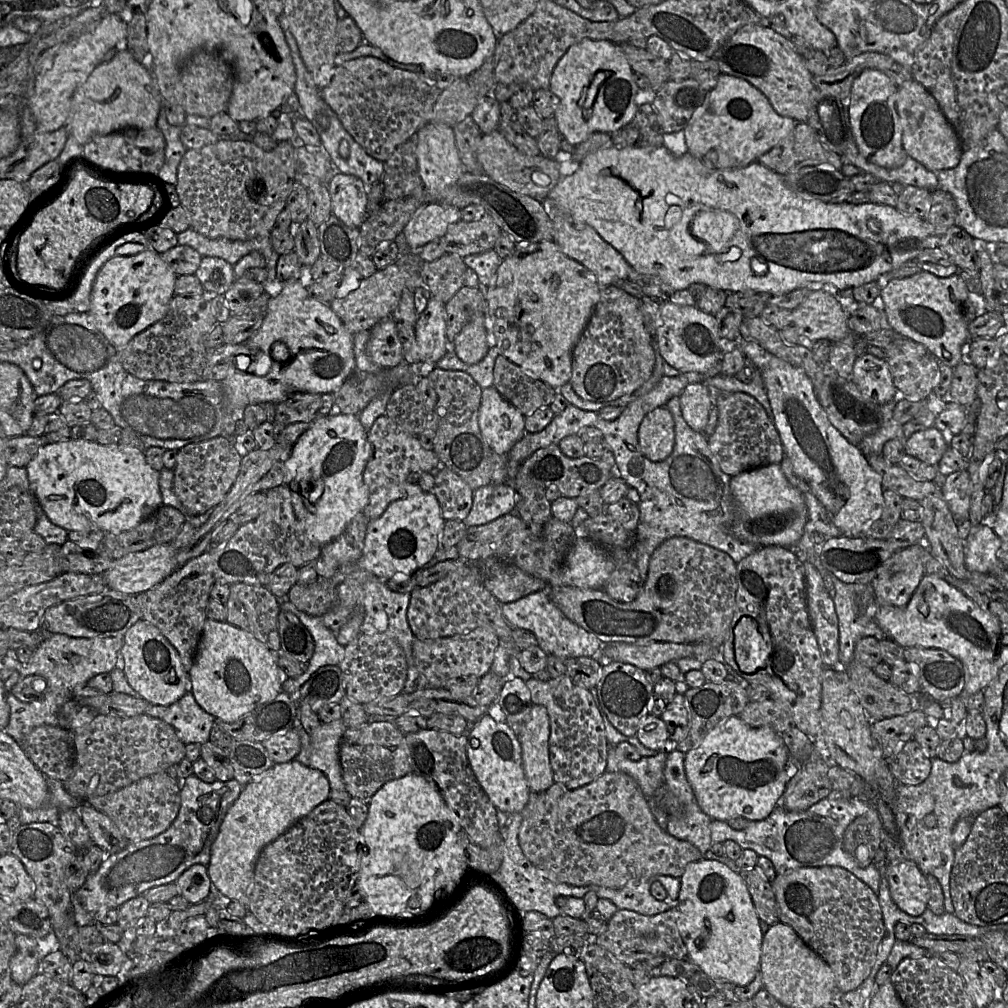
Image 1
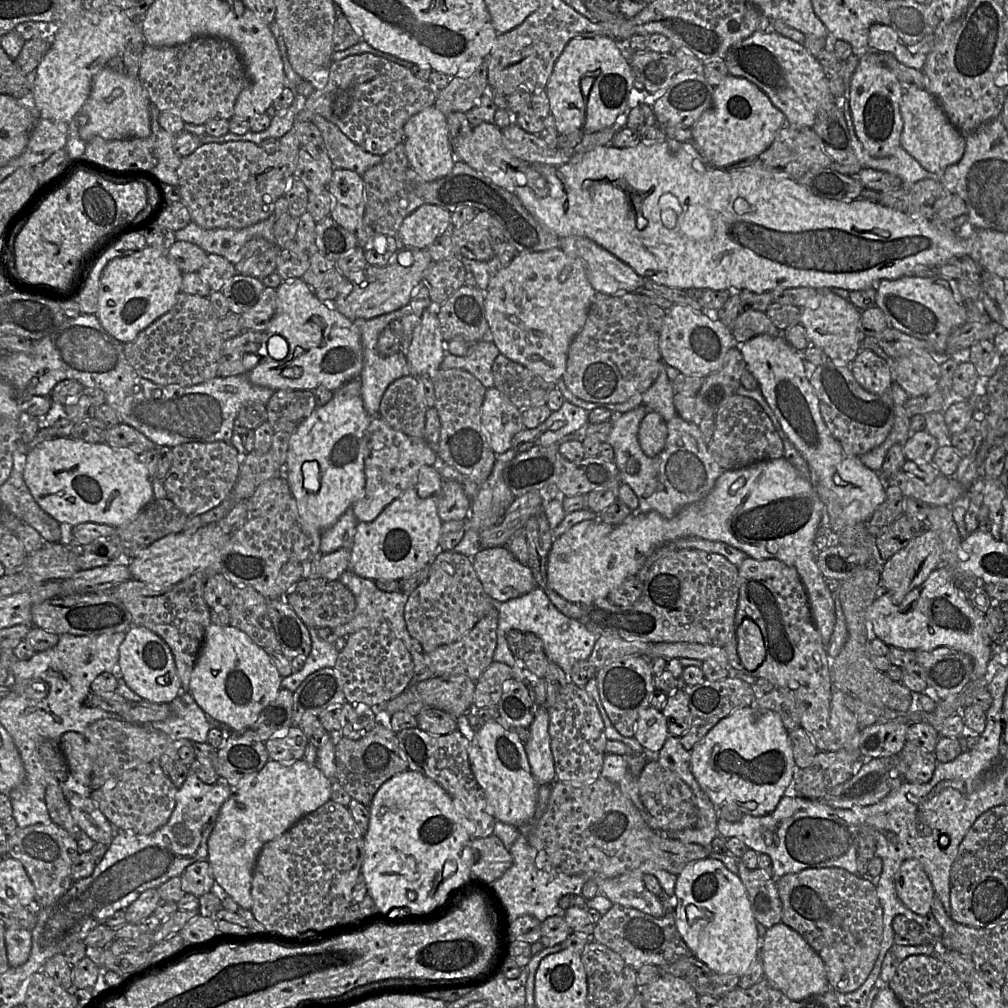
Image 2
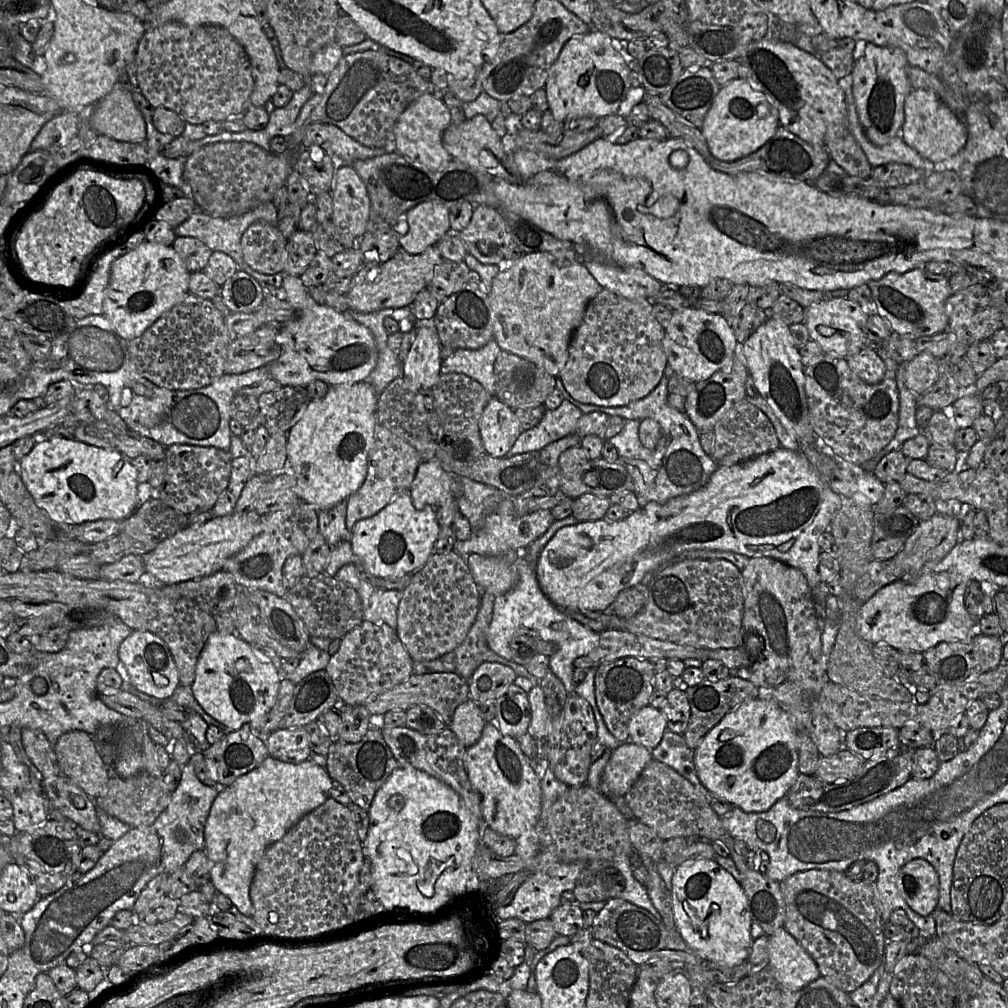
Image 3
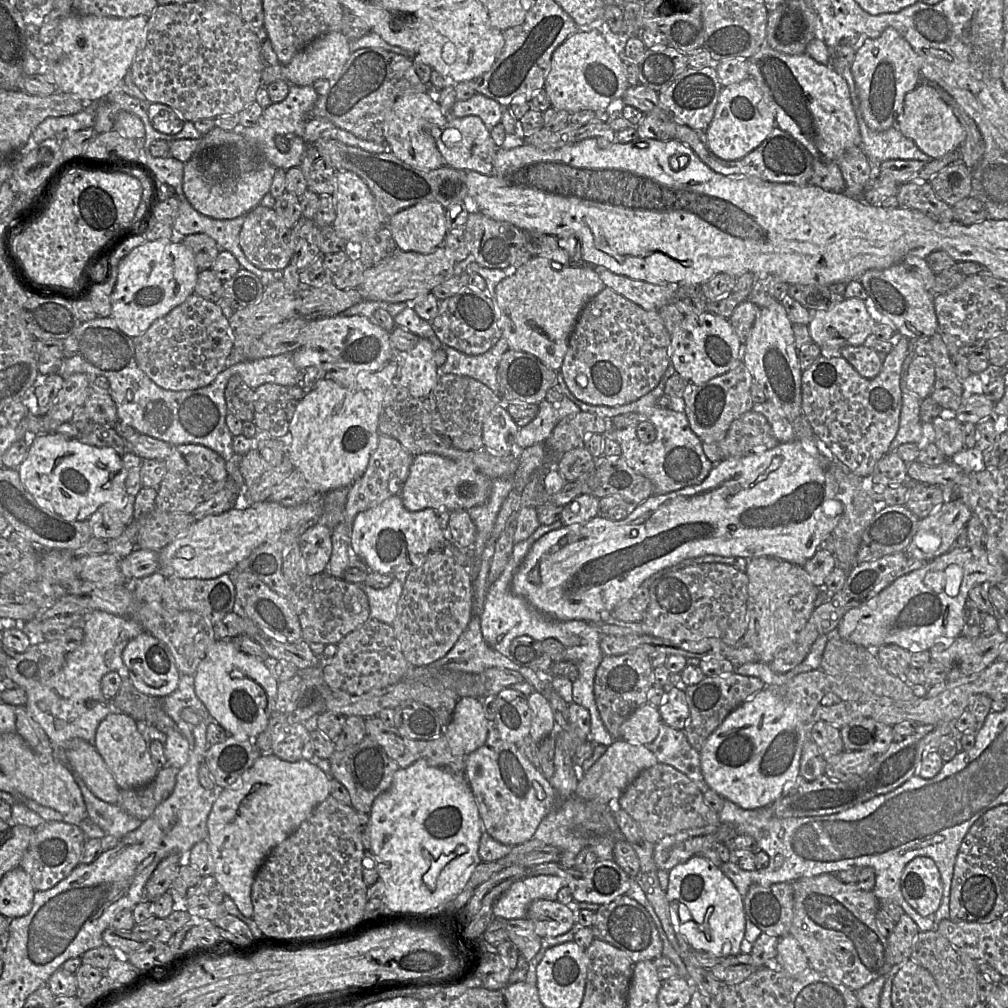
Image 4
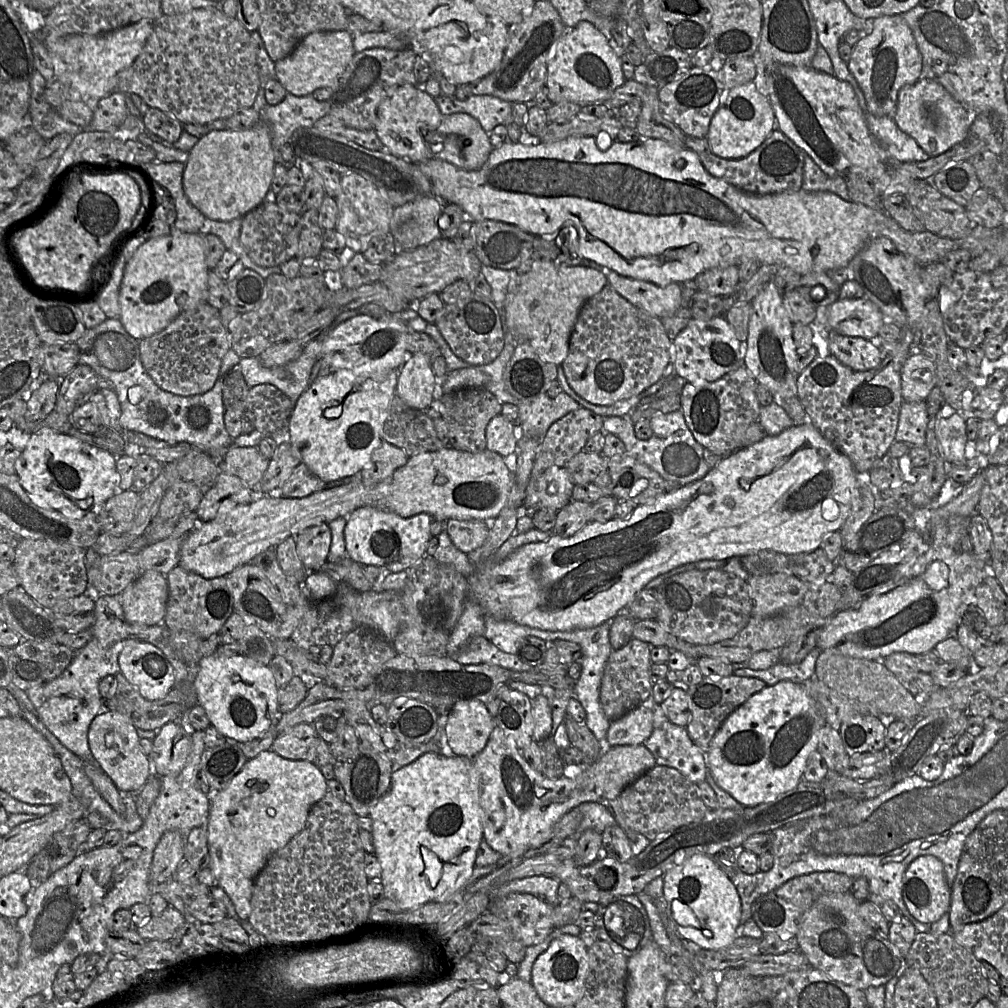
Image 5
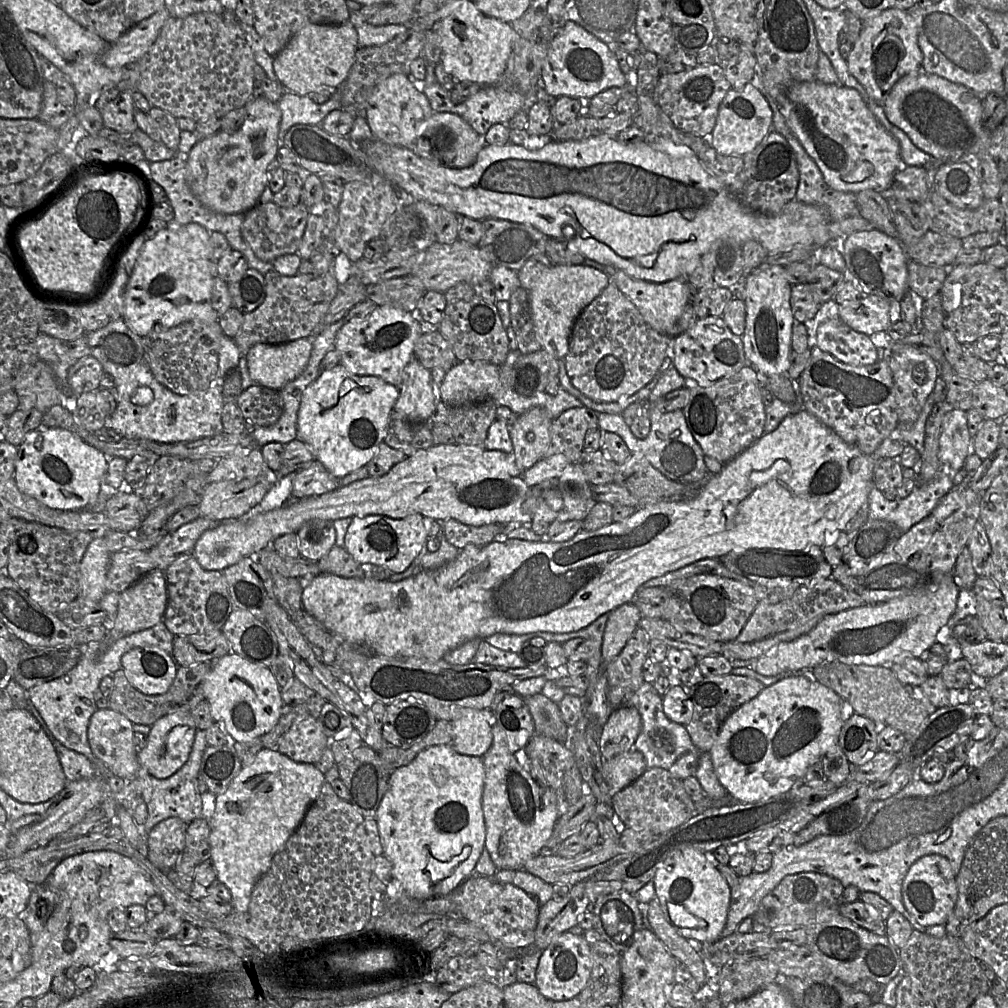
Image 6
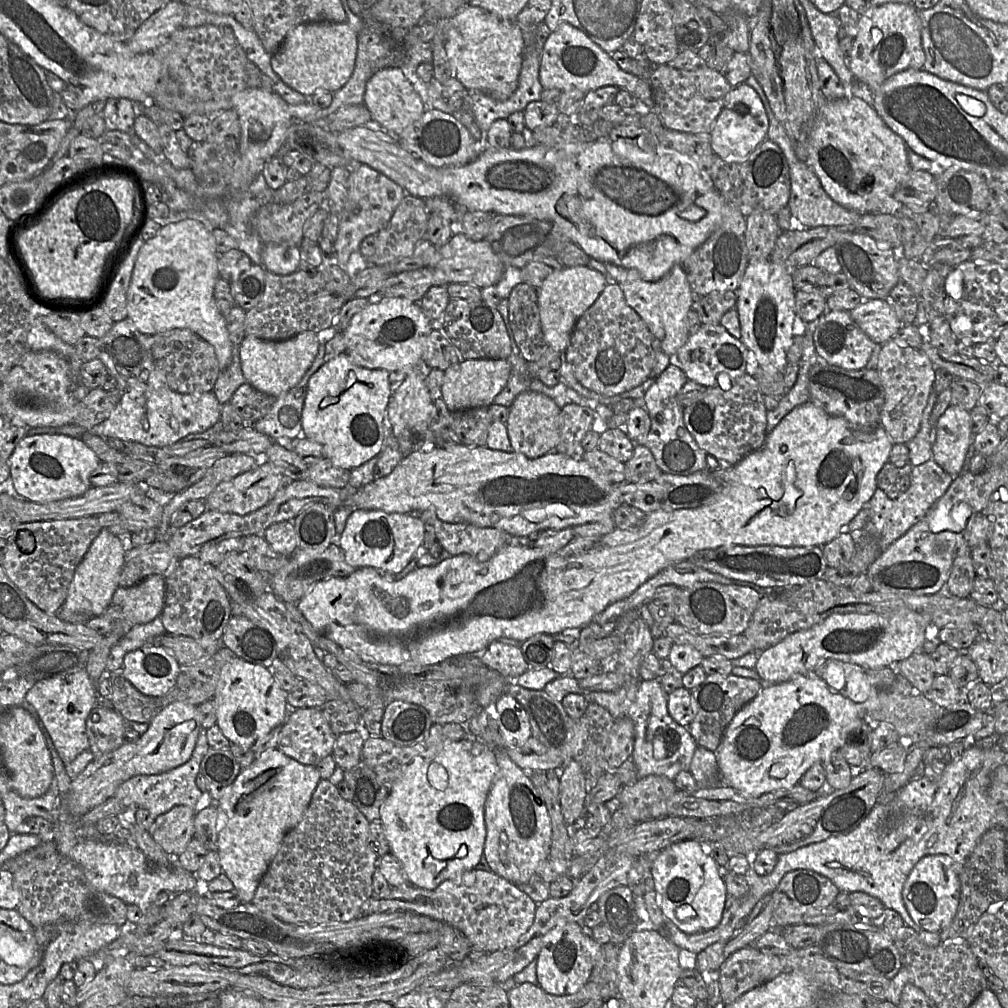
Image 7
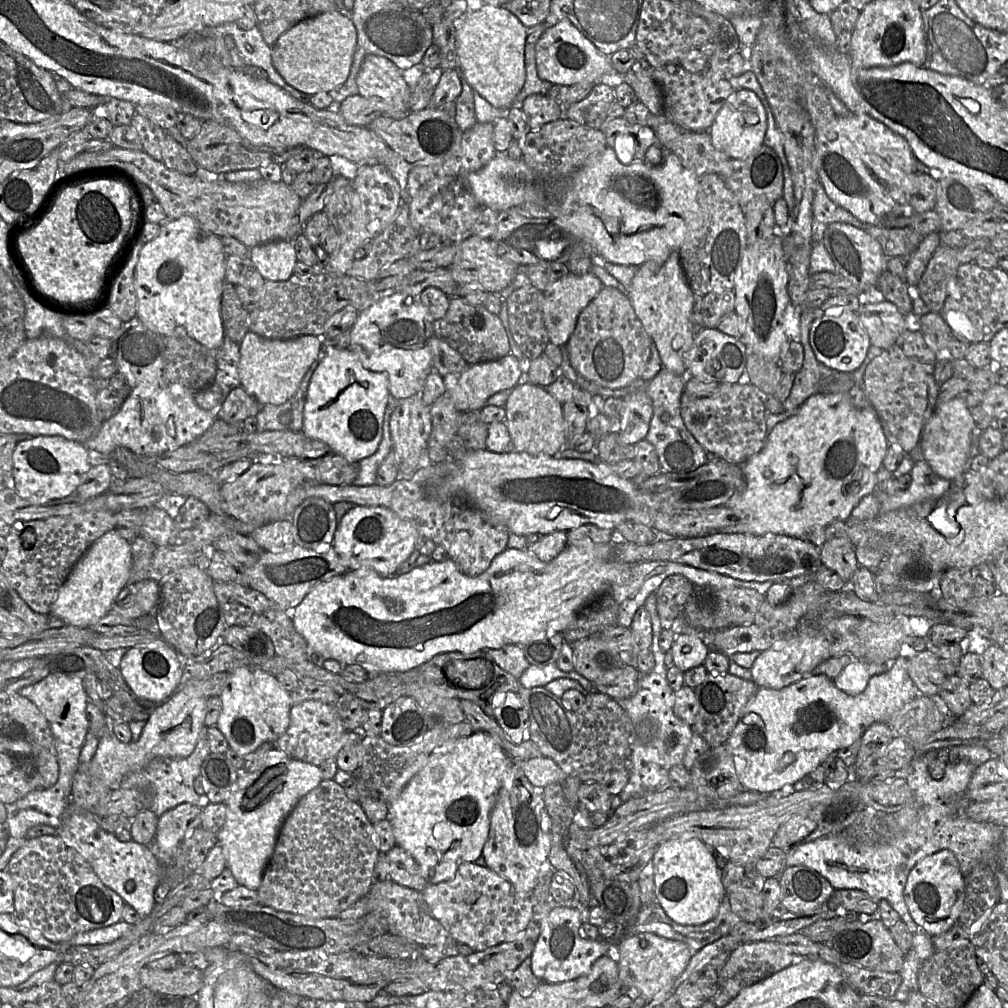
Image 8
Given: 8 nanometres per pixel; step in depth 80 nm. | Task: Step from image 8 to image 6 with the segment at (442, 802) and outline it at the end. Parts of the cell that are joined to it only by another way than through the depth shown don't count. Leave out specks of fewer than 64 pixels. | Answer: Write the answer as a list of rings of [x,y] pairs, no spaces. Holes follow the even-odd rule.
[[[452,745],[432,746],[409,764],[394,770],[376,812],[384,854],[392,863],[392,879],[409,898],[434,899],[456,890],[475,872],[485,848],[486,827],[482,808],[485,769],[482,757],[459,754]]]

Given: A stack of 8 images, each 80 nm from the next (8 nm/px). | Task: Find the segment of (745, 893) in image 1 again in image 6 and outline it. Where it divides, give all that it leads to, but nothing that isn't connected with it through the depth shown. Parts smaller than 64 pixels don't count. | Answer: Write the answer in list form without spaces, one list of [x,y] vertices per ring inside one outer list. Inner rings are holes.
[[[691,847],[673,851],[656,871],[653,882],[664,917],[680,935],[703,944],[712,944],[721,938],[731,887],[704,852]]]

